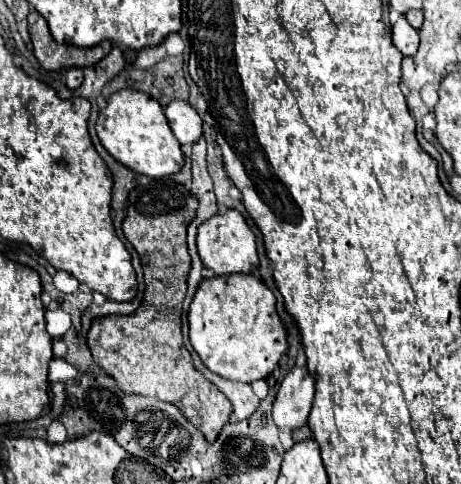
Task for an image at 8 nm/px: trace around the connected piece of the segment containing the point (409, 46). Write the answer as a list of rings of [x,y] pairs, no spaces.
[[[401,17],[395,25],[393,25],[393,43],[395,47],[403,53],[403,55],[413,55],[419,47],[419,33],[417,29],[413,29],[405,17]]]

